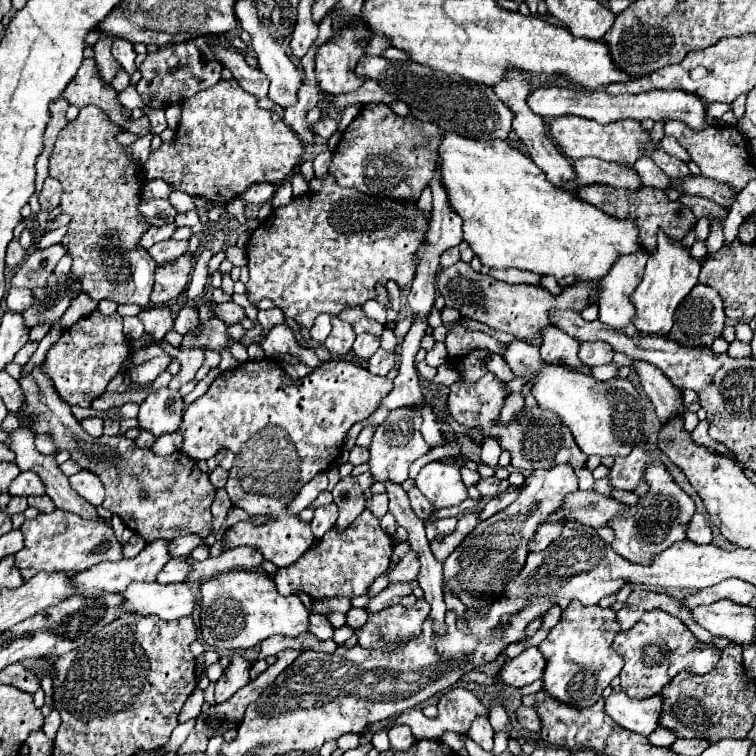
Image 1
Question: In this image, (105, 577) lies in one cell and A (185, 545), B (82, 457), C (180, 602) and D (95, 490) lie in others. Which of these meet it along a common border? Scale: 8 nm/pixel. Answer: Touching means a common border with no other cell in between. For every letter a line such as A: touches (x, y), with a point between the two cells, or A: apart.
A: touches (169, 548)
B: touches (159, 538)
C: touches (139, 582)
D: apart

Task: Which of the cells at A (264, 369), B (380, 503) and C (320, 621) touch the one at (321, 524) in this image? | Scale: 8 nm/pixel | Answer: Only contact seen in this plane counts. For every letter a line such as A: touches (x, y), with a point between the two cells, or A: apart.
A: touches (312, 532)
B: apart
C: apart

